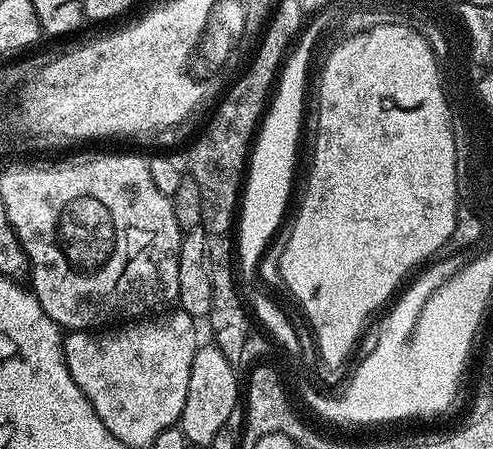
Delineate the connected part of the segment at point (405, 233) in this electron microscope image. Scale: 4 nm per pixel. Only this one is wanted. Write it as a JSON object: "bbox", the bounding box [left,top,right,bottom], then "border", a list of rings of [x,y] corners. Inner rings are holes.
{"bbox":[278,27,457,361],"border":[[[397,27],[391,29],[375,29],[370,36],[349,39],[337,52],[331,51],[334,57],[327,65],[322,88],[322,107],[316,112],[318,134],[314,137],[314,158],[310,161],[310,174],[306,177],[306,190],[302,193],[302,206],[294,217],[294,226],[290,229],[290,238],[278,257],[278,273],[286,284],[288,292],[294,296],[295,302],[306,303],[307,312],[311,313],[311,322],[318,330],[322,351],[328,361],[332,355],[340,355],[340,349],[348,347],[356,330],[365,330],[366,320],[389,302],[399,290],[398,284],[411,276],[410,269],[417,270],[418,264],[429,262],[447,243],[457,227],[457,206],[454,203],[454,158],[451,148],[450,133],[447,133],[446,109],[443,109],[442,96],[438,92],[438,82],[442,74],[438,72],[436,59],[418,37]]]}

